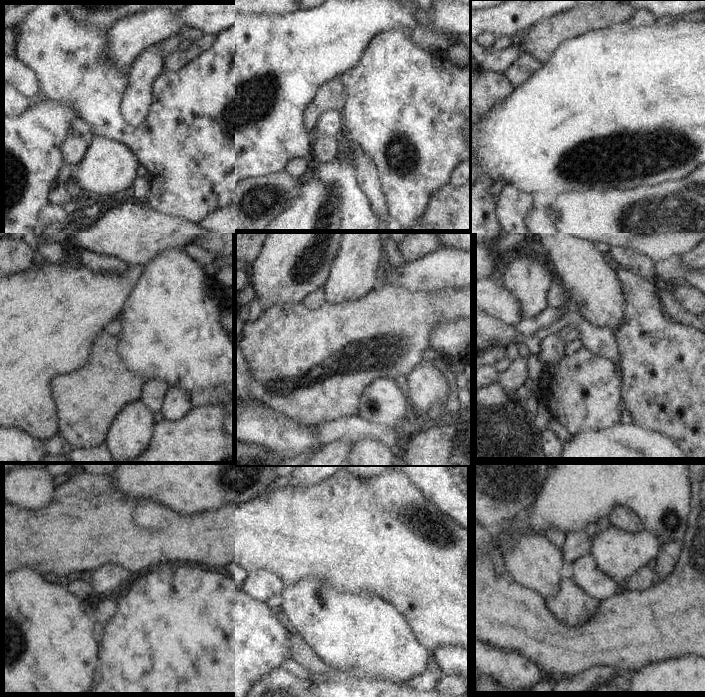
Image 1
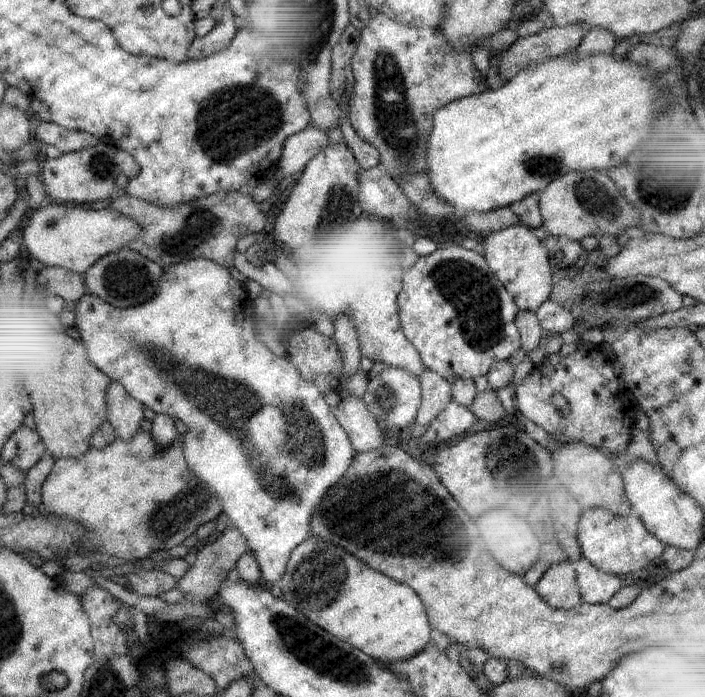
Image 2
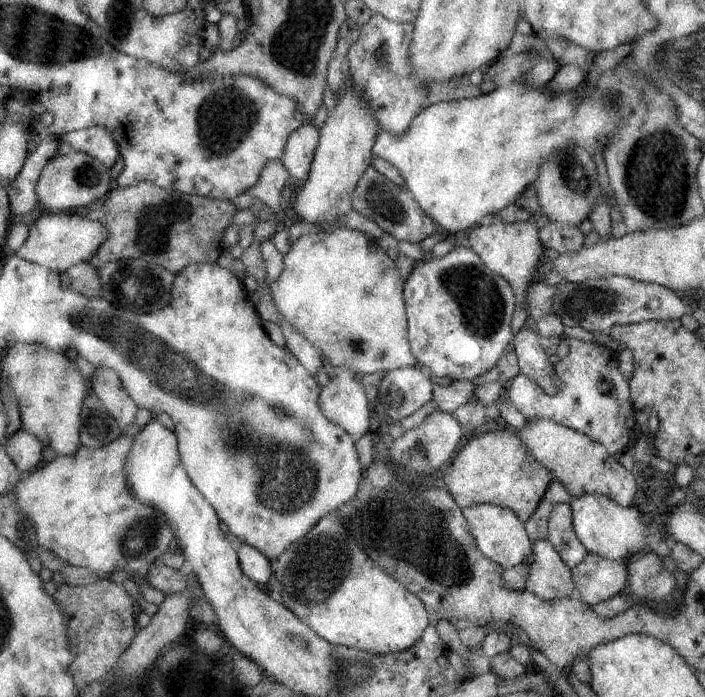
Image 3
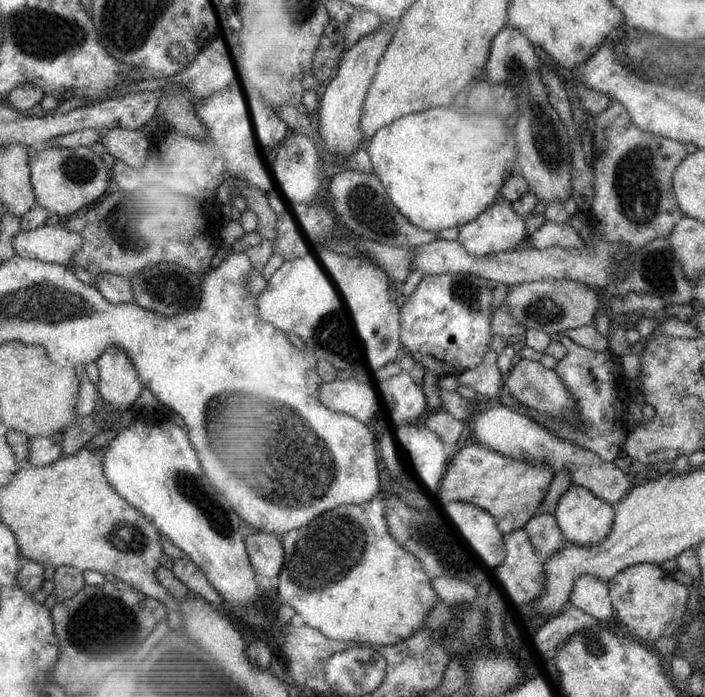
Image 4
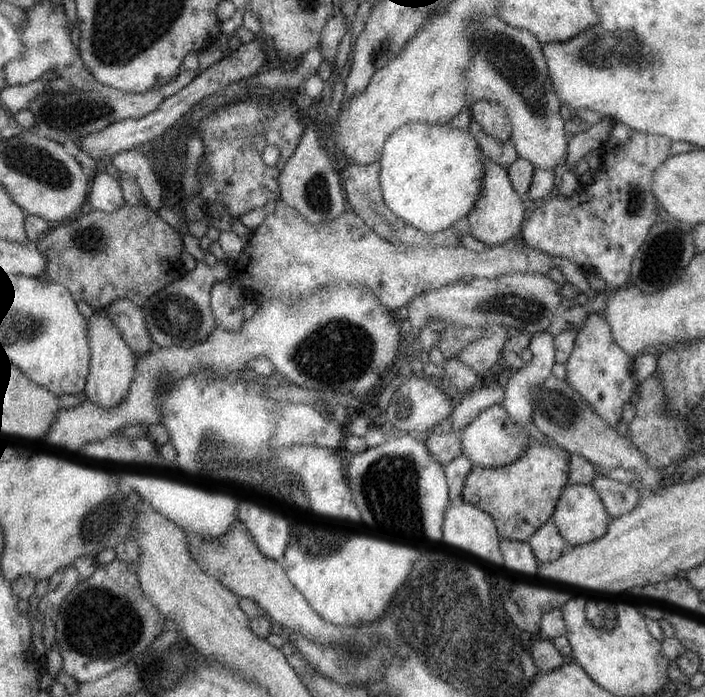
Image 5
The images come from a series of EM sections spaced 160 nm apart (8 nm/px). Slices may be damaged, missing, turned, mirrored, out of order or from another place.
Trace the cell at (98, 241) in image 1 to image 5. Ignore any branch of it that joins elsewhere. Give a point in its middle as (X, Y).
(7, 258)

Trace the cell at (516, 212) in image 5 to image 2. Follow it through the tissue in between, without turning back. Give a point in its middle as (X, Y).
(521, 263)

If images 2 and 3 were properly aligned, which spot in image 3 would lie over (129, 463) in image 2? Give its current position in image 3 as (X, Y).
(129, 463)

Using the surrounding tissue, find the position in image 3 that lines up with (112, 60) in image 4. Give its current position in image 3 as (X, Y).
(106, 63)

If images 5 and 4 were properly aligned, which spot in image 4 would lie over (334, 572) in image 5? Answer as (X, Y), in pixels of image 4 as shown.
(339, 590)

